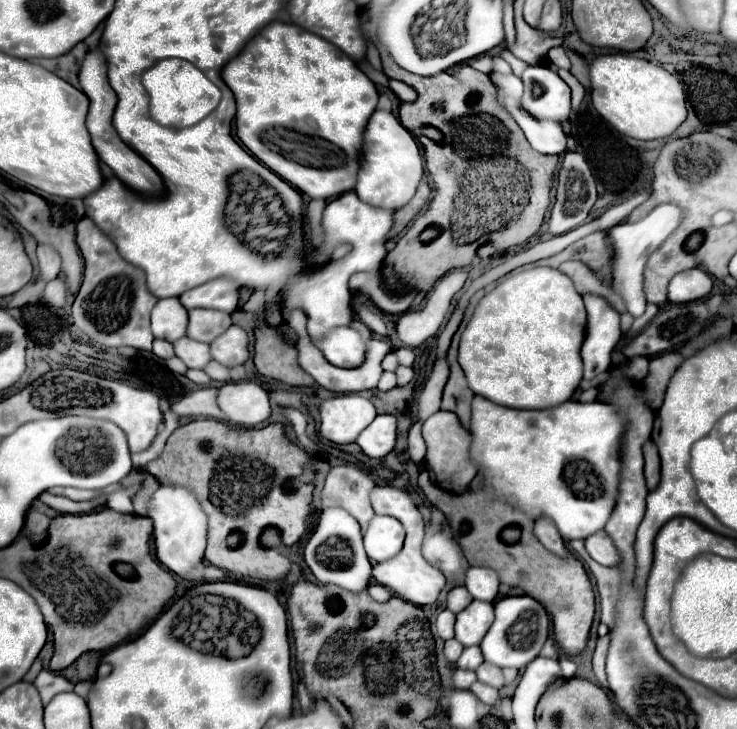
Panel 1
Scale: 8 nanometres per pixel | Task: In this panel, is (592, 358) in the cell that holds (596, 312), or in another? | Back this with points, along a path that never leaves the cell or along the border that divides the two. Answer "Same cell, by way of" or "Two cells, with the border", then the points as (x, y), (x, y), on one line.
Same cell, by way of (589, 355)

